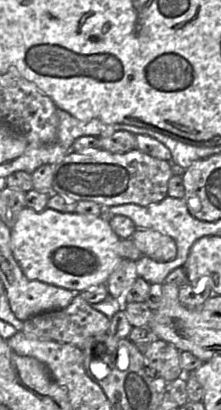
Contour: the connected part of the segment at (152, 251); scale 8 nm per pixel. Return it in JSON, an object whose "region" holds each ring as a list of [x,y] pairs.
{"region":[[[136,229],[130,238],[144,256],[158,262],[171,261],[177,255],[174,239],[158,231]]]}

